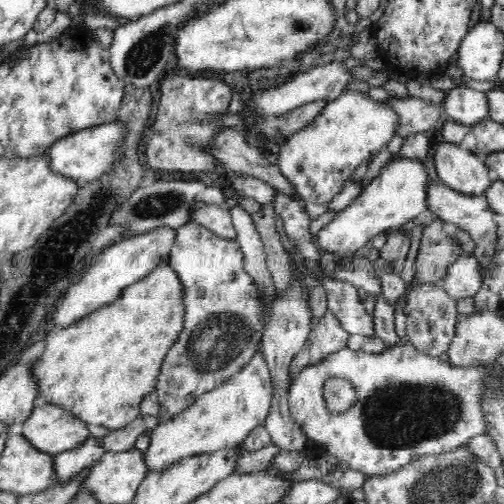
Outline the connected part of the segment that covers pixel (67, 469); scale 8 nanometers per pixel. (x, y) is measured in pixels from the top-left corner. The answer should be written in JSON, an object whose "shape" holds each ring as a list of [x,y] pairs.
{"shape":[[[90,436],[80,446],[55,455],[57,463],[58,481],[65,481],[72,475],[79,473],[82,469],[88,469],[94,466],[96,462],[107,452],[101,438]]]}

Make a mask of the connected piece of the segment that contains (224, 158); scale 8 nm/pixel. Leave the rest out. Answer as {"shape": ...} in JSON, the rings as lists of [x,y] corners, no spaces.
{"shape":[[[224,130],[218,134],[212,153],[224,170],[234,170],[240,175],[264,180],[272,184],[278,193],[284,193],[302,204],[304,213],[308,212],[307,202],[299,198],[296,188],[291,185],[279,166],[270,164],[267,157],[258,151],[257,144],[250,143],[233,130]]]}

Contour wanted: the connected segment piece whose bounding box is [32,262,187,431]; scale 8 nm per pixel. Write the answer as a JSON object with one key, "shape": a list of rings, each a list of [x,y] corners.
{"shape":[[[162,262],[146,278],[123,289],[111,304],[94,310],[70,327],[48,333],[44,351],[32,364],[40,385],[39,400],[60,403],[86,423],[104,426],[111,431],[126,426],[140,415],[144,396],[156,392],[160,368],[184,330],[186,314],[182,279],[172,265]]]}

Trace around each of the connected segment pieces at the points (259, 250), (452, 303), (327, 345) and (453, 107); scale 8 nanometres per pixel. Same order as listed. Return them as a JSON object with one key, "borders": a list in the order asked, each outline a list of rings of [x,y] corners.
{"borders":[[[[238,199],[236,206],[229,206],[228,209],[237,233],[238,245],[244,255],[243,269],[257,288],[257,298],[262,307],[262,319],[267,321],[269,311],[277,297],[277,286],[266,264],[267,252],[254,223],[253,214],[241,206],[241,200]]],[[[416,284],[405,293],[406,304],[404,314],[406,315],[406,334],[408,343],[422,354],[438,357],[448,352],[450,342],[455,335],[455,327],[458,323],[456,309],[457,299],[454,299],[443,289],[438,289],[434,284]]],[[[330,310],[318,320],[310,332],[310,338],[302,346],[302,350],[294,356],[289,366],[289,375],[297,373],[305,366],[320,362],[327,355],[344,350],[348,344],[349,332],[344,330]]],[[[463,86],[445,92],[444,111],[449,120],[466,126],[491,119],[486,92]]]]}

